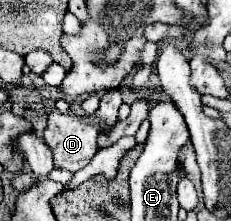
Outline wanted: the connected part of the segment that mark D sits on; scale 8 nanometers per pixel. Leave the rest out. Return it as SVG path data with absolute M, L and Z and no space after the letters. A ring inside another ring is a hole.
M58 110L48 114L44 142L52 150L54 168L66 168L70 172L82 170L98 152L96 138L98 130L80 122L76 114L62 114Z

